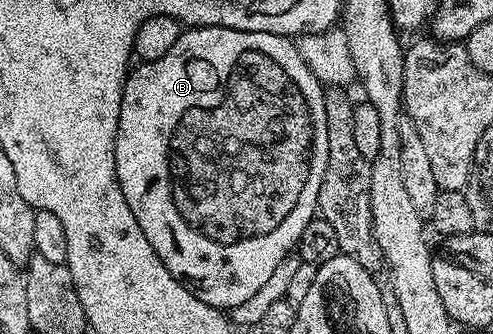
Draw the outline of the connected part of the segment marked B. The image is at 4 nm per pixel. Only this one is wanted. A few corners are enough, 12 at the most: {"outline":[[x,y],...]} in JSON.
{"outline":[[186,28],[125,78],[119,187],[232,311],[318,212],[326,86]]}

